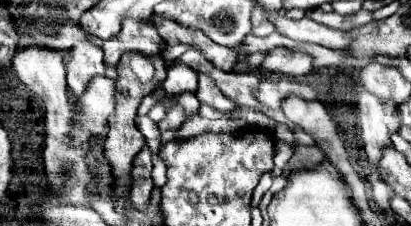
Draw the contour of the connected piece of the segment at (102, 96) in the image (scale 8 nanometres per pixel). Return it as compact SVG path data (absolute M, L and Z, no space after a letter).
M108 74L106 76L96 76L86 92L82 94L82 100L80 102L80 112L74 112L74 120L78 120L78 128L74 130L74 142L76 138L82 138L82 140L88 140L92 136L106 136L108 134L108 118L110 114L114 112L114 90L108 92L108 82L114 82L114 80L108 80Z

